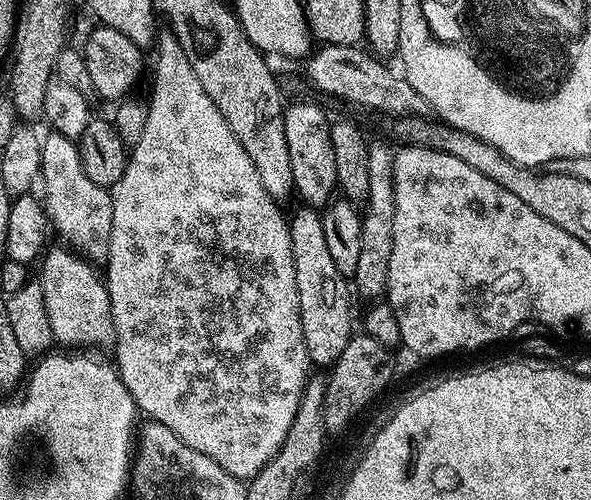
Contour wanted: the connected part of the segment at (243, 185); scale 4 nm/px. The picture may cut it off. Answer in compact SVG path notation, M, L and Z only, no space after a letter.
M162 27L157 30L157 49L158 54L154 57L154 86L150 89L150 97L148 96L149 109L147 111L147 122L144 123L144 133L140 138L140 143L136 143L129 150L128 160L124 167L124 175L120 175L118 182L112 186L112 196L114 199L112 203L112 235L110 236L110 250L104 262L104 280L108 287L108 295L112 303L112 315L114 316L115 342L112 346L112 352L114 352L115 358L113 357L113 360L116 362L118 373L122 376L122 382L128 387L128 391L134 399L135 406L141 412L143 409L150 416L148 418L151 422L168 427L168 431L176 434L184 444L196 451L200 451L204 455L208 455L208 459L212 459L220 467L224 467L224 471L228 471L234 477L249 479L257 475L278 454L288 433L288 427L292 425L292 419L296 417L299 401L302 398L302 391L306 386L306 378L312 369L310 356L304 347L304 327L300 323L300 295L296 291L296 267L292 263L290 223L287 214L285 212L282 214L282 209L278 206L281 204L272 195L268 195L268 191L264 189L264 183L260 181L260 171L256 171L256 163L252 163L252 159L248 159L248 151L244 151L240 139L236 139L232 127L228 127L228 123L224 119L224 115L220 115L216 103L212 103L212 99L208 99L208 95L204 91L204 86L201 85L200 79L196 79L196 71L192 71L192 63L188 63L188 55L184 55L184 47L180 47L176 35L169 27Z

